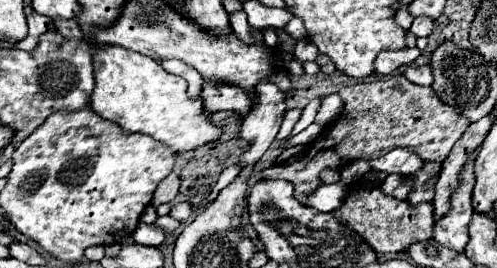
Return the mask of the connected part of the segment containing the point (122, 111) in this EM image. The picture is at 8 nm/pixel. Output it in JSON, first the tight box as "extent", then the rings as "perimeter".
{"extent":[90,45,222,153],"perimeter":[[[100,45],[94,53],[96,87],[90,107],[106,121],[114,121],[126,133],[144,133],[166,143],[172,151],[184,153],[220,139],[222,129],[210,123],[204,113],[204,99],[190,97],[186,83],[162,69],[152,57],[128,51],[118,45]]]}

